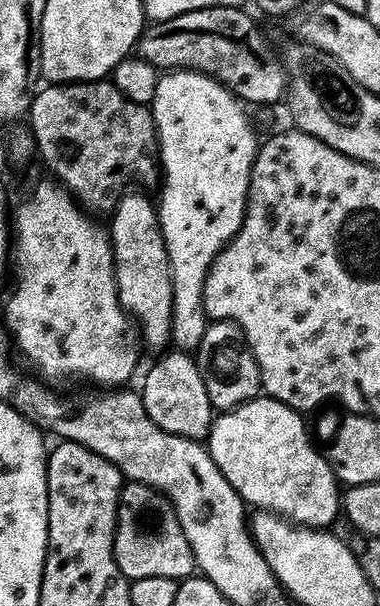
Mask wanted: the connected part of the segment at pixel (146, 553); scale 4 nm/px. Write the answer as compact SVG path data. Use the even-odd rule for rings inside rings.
M131 481L120 488L114 557L118 561L118 569L129 581L142 577L170 577L179 581L189 578L196 571L190 541L186 541L186 533L182 533L182 525L170 500L150 485Z

